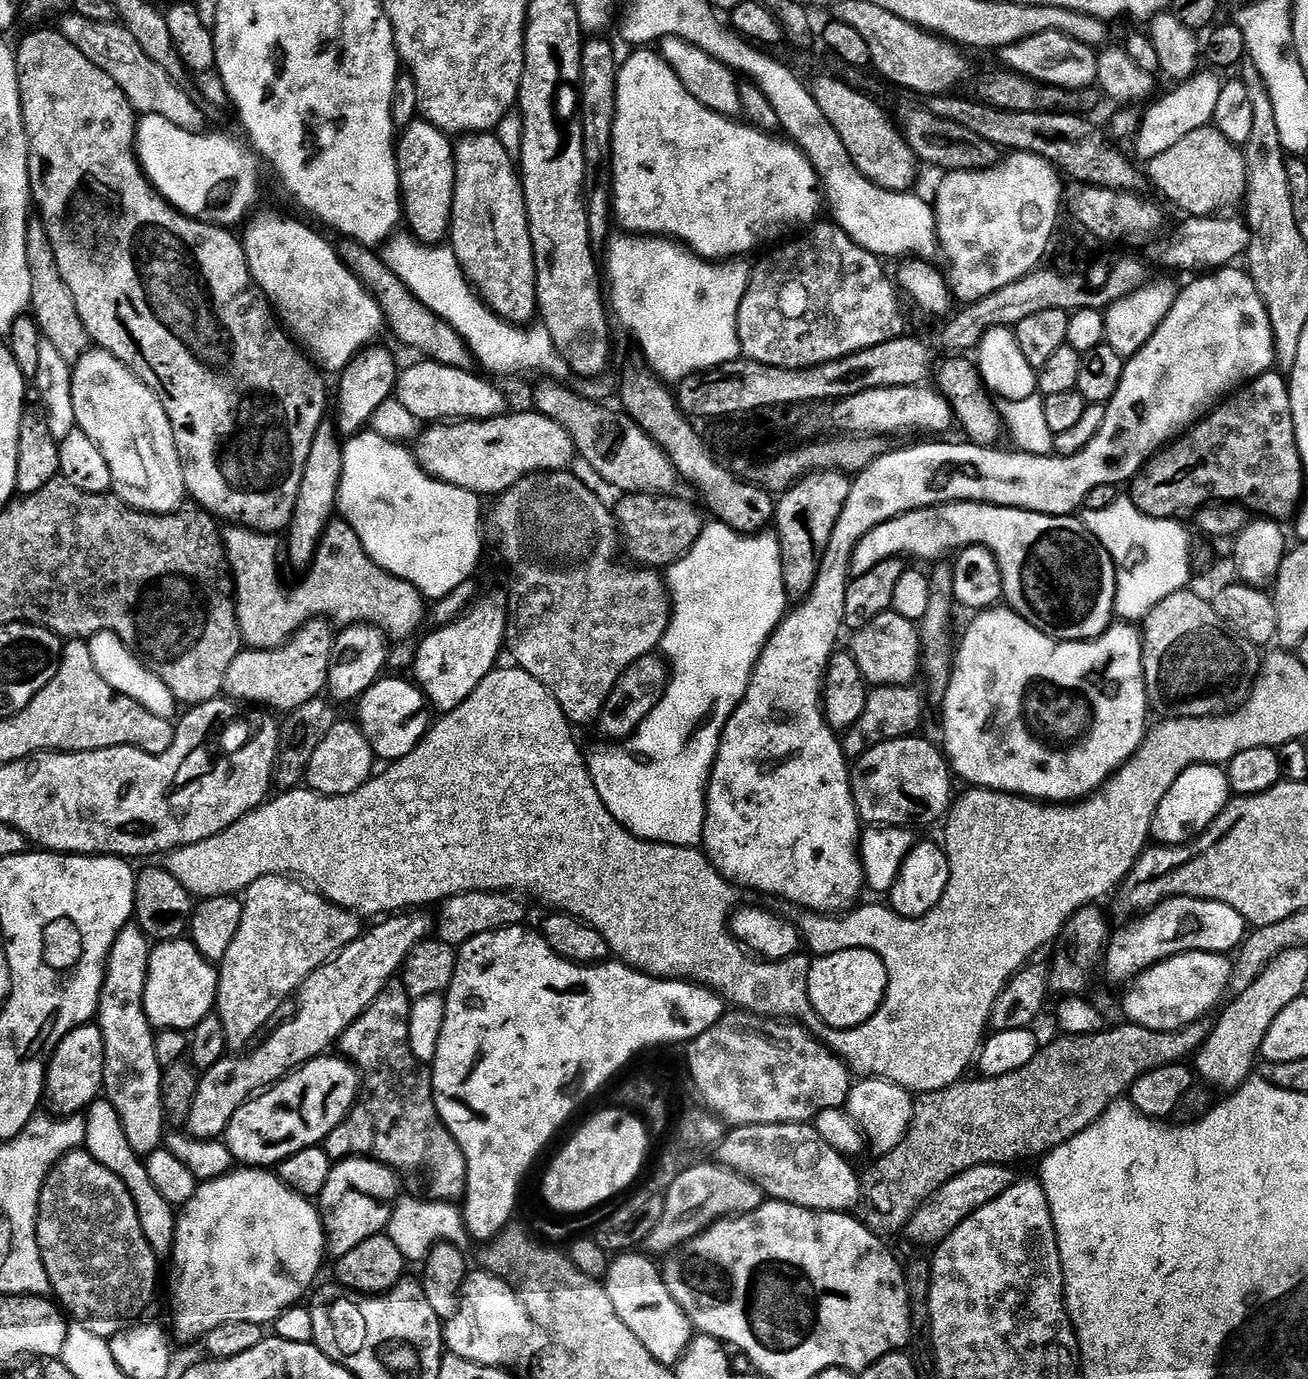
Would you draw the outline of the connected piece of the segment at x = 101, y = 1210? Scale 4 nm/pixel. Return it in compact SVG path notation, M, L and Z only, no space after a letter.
M88 1151L68 1152L52 1167L40 1191L40 1209L36 1215L34 1235L42 1272L50 1278L55 1299L79 1327L90 1330L90 1334L95 1336L111 1338L143 1317L140 1315L144 1307L156 1292L158 1255L143 1233L130 1190Z

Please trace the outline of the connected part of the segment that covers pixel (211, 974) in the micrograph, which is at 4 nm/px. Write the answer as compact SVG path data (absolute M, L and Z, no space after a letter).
M191 939L165 940L148 953L148 977L144 987L144 1013L153 1029L195 1030L216 1007L217 969L195 948Z

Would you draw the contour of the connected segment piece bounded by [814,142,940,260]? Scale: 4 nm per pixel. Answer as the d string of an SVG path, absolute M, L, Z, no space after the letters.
M830 142L830 146L824 146L822 158L816 158L818 167L815 172L822 172L826 178L828 194L824 197L824 204L830 210L831 221L837 227L843 229L851 240L867 252L874 253L881 258L887 256L913 256L917 259L932 260L939 255L939 236L936 233L936 215L933 205L928 203L914 192L894 192L878 187L876 183L870 182L856 166L854 166L849 152L842 142Z

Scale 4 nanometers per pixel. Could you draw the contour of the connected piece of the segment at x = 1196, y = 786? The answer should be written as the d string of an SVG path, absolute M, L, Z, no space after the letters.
M1196 764L1192 768L1185 768L1152 816L1151 839L1160 846L1179 846L1195 840L1216 821L1229 799L1228 773L1223 767Z

